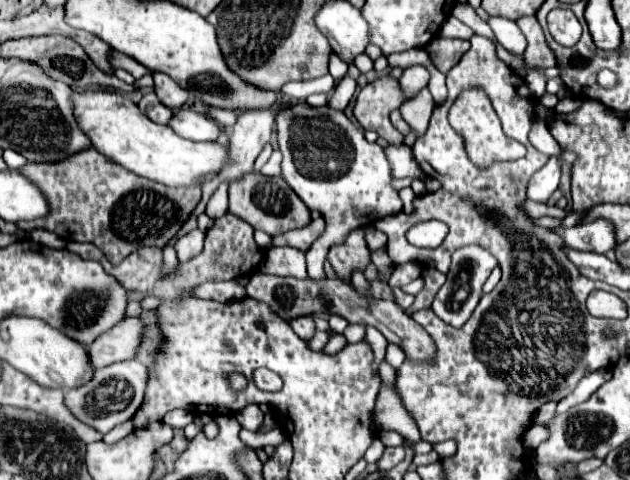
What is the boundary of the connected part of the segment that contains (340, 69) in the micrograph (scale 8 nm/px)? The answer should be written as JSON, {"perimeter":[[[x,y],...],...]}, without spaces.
{"perimeter":[[[330,53],[330,75],[340,81],[348,71],[348,63],[344,63],[336,53]]]}

